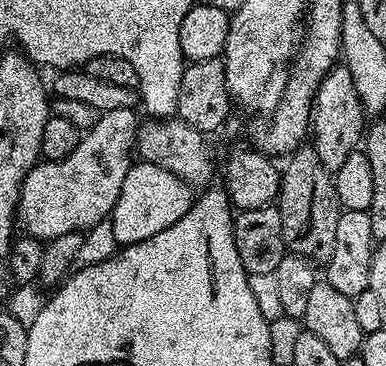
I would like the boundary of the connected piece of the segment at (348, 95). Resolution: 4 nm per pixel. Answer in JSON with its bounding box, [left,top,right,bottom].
[310,66,366,174]

